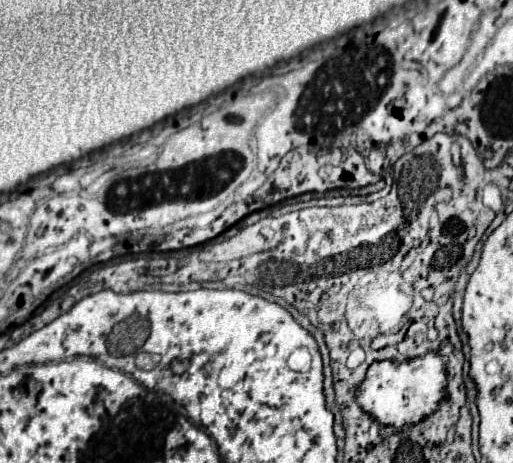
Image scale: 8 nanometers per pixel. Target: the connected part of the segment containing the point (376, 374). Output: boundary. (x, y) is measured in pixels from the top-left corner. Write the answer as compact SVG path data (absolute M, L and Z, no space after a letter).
M428 352L422 358L414 358L398 366L394 362L372 364L366 372L366 380L358 388L358 402L368 414L376 416L380 424L402 430L410 424L420 422L424 416L436 410L438 402L444 398L444 386L446 386L444 362L438 354Z

